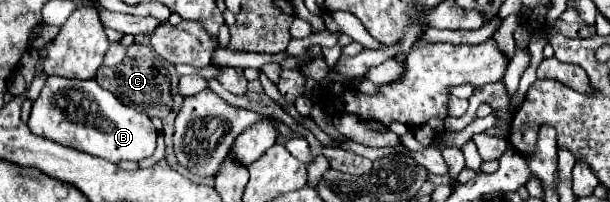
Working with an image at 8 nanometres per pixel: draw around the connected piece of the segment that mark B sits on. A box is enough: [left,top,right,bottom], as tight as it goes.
[28,76,158,162]

